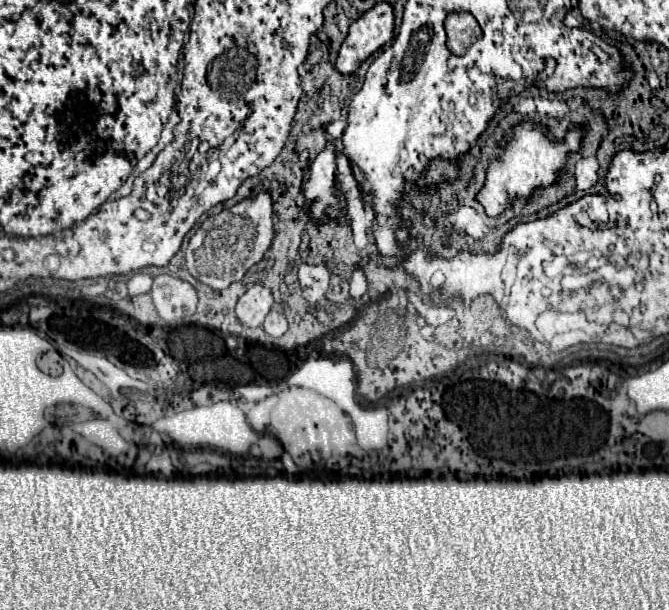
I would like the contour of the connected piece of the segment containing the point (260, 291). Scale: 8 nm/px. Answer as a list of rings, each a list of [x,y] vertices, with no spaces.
[[[260,283],[252,285],[236,305],[236,317],[248,327],[260,327],[268,311],[272,309],[272,291]]]

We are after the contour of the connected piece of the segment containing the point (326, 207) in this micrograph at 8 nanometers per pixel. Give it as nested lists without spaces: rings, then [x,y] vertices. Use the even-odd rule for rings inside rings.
[[[330,145],[314,159],[304,179],[304,195],[306,199],[314,201],[310,205],[310,217],[314,223],[320,223],[320,219],[326,213],[330,217],[336,217],[340,211],[338,197],[334,195],[334,173],[336,173],[336,151]]]

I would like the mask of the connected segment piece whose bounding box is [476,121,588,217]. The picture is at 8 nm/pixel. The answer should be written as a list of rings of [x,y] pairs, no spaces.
[[[524,121],[516,125],[504,139],[504,153],[490,161],[486,169],[486,179],[482,189],[476,195],[476,201],[484,207],[488,217],[498,217],[504,211],[512,209],[516,199],[528,199],[536,193],[538,187],[554,185],[562,173],[566,173],[566,159],[570,153],[578,153],[582,149],[586,125],[572,125],[566,131],[564,141],[556,141],[548,137],[546,125],[536,125],[534,121]]]

